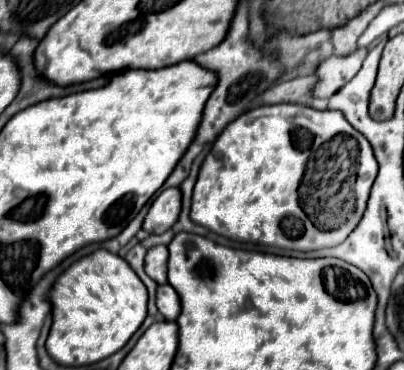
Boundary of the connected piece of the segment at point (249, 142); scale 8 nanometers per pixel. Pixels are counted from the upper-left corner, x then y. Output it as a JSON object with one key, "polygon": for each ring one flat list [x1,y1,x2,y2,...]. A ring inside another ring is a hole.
{"polygon":[[273,104,273,106,259,106,253,108,245,114,241,114,237,120,225,126,225,130,219,134,215,140,211,152,207,154,199,178,193,190,193,204,191,204,191,220,209,228,215,234,221,234,231,240,239,242,257,242,257,244,267,244,267,246,277,246,277,248,287,248,287,250,299,250,299,252,309,252,309,250,319,250,319,248,329,248,341,244,349,232,357,226,359,214,351,220,347,220,343,226,337,230,319,230,313,224,309,224,309,218,299,206,298,187,303,178,309,152,313,146,313,152,331,140,333,136,341,132,351,132,351,124,345,120,343,112,337,110,315,110,311,106,303,104]]}

